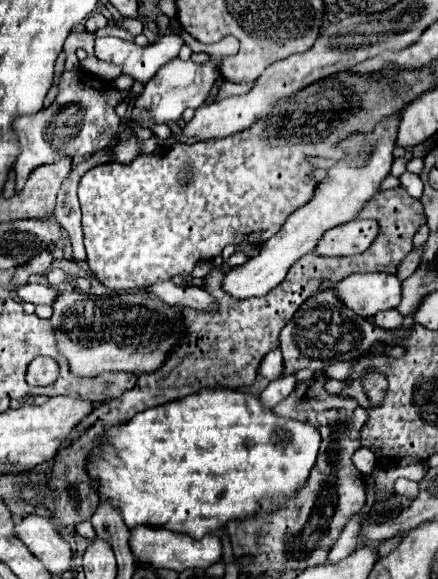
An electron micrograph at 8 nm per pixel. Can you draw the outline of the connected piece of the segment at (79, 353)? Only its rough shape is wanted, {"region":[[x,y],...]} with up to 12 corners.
{"region":[[149,293],[53,301],[69,371],[151,373],[183,333]]}

